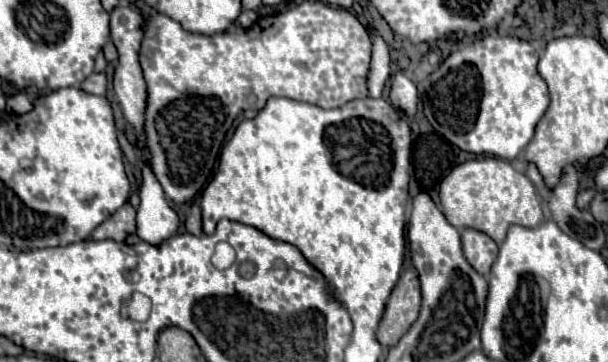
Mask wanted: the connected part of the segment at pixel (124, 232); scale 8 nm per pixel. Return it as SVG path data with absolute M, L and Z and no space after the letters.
M125 203L117 213L113 213L107 221L103 221L95 231L93 239L113 239L113 241L125 241L127 235L135 233L135 209Z

